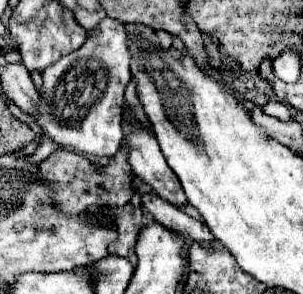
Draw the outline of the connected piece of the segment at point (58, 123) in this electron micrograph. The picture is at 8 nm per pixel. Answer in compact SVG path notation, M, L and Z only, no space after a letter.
M105 17L81 49L61 57L43 71L43 85L39 89L39 103L31 117L41 131L53 139L61 149L81 151L85 155L113 157L121 145L121 115L123 93L131 79L131 51L127 23Z

